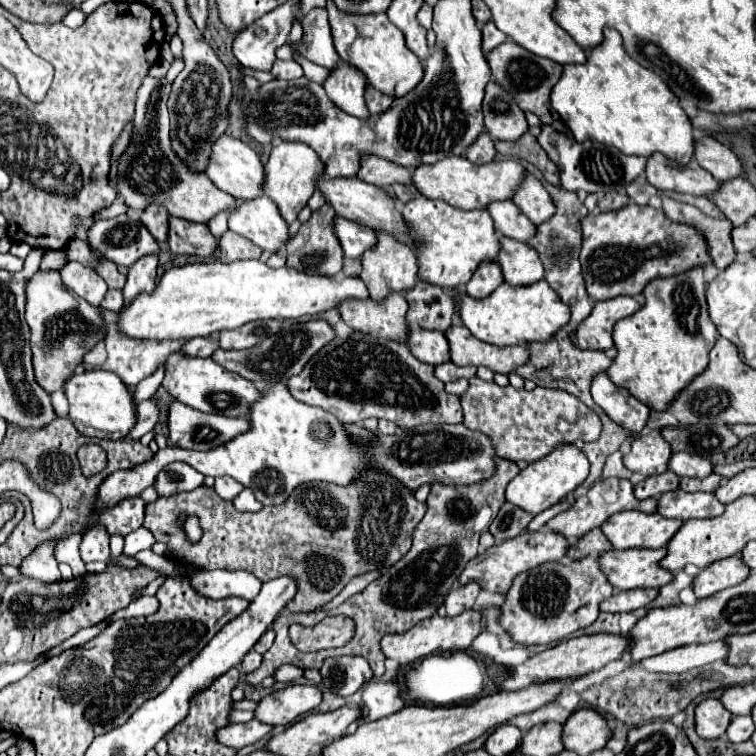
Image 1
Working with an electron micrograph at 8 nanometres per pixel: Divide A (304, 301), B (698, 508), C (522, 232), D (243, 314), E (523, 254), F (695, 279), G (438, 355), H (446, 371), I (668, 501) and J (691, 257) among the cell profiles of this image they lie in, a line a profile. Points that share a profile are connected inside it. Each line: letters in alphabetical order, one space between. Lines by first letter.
A D
B I
C
E
F
G
H
J

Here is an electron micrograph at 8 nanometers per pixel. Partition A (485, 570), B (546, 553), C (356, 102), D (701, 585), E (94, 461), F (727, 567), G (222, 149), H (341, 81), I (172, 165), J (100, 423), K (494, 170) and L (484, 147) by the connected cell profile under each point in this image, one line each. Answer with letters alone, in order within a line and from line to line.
A B
C H
D F
E
G
I
J
K
L

